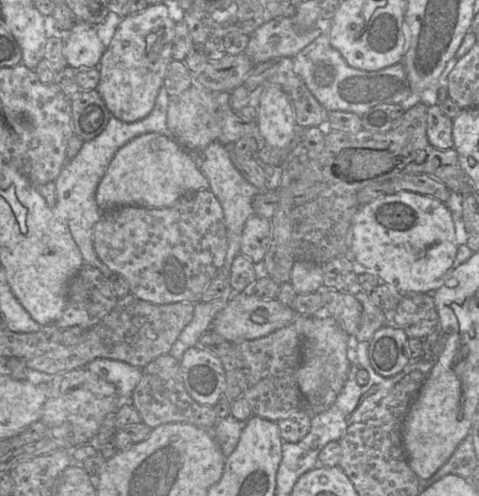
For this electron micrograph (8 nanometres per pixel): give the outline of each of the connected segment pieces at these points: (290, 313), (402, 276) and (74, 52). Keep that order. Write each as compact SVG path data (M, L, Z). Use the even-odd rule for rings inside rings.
M235 292L225 308L216 314L210 329L230 343L239 343L265 337L285 328L294 322L297 315L291 307L283 305L277 299L262 300L246 293Z
M409 191L385 195L360 210L353 218L350 247L348 252L357 266L376 275L384 284L394 287L399 293L432 294L452 272L458 244L452 215L445 203L430 196Z
M95 25L72 29L64 42L63 55L68 66L75 70L99 66L105 47L100 41Z

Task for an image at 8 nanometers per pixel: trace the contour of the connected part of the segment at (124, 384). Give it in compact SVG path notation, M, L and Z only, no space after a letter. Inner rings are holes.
M95 359L86 368L113 384L122 401L130 401L133 390L142 377L142 369L112 359Z

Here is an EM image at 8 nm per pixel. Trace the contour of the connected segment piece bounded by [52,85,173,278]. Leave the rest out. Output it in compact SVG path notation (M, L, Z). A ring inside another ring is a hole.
M163 85L159 90L152 111L143 119L124 122L111 116L105 129L94 139L84 141L77 155L66 161L55 180L57 201L52 209L55 216L68 226L84 261L96 266L107 278L113 272L98 258L93 248L94 226L102 214L95 200L96 188L114 154L133 138L146 133L159 133L167 137L173 137L167 127L169 97Z

